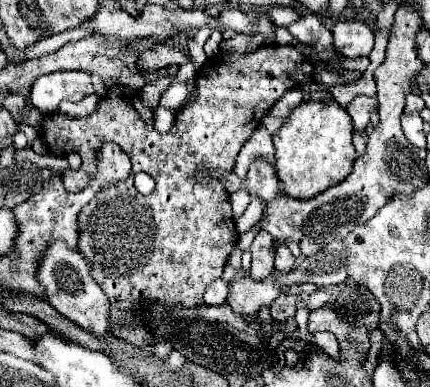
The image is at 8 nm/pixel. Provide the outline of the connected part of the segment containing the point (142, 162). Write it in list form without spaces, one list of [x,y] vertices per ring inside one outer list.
[[[267,45],[259,47],[253,53],[235,53],[235,51],[219,51],[205,61],[195,81],[197,97],[191,105],[185,105],[183,111],[177,111],[173,127],[167,133],[157,131],[155,113],[151,107],[143,105],[141,91],[135,91],[125,85],[115,85],[101,97],[97,109],[87,117],[69,117],[63,113],[47,113],[43,115],[41,125],[37,127],[39,139],[45,143],[51,155],[65,157],[75,152],[81,155],[83,165],[77,171],[66,170],[62,181],[68,192],[83,190],[96,172],[95,153],[105,141],[117,143],[131,159],[131,171],[155,173],[155,191],[151,195],[141,195],[133,187],[133,175],[127,181],[113,182],[109,189],[91,199],[79,211],[79,251],[87,259],[91,267],[93,279],[101,285],[103,293],[111,301],[111,329],[117,333],[117,317],[129,309],[129,295],[141,297],[145,291],[153,295],[153,299],[169,305],[195,307],[203,305],[203,293],[209,283],[221,277],[223,267],[237,245],[239,233],[235,229],[229,193],[223,187],[223,181],[213,181],[205,187],[195,183],[195,167],[205,163],[209,171],[231,171],[239,149],[253,135],[253,131],[261,125],[261,117],[273,107],[273,103],[289,89],[299,83],[313,81],[313,65],[295,45]]]

